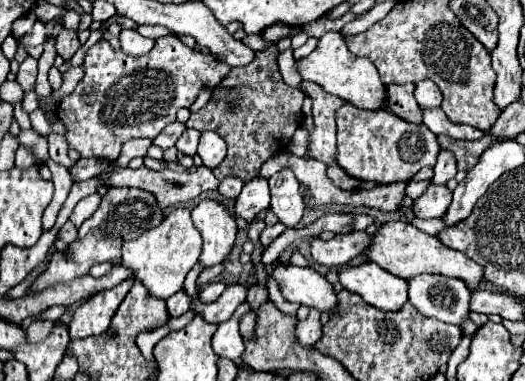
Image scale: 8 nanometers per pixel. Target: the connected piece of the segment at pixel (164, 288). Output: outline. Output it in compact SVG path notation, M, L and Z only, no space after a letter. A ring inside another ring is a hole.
M175 209L165 217L165 221L159 227L149 229L149 233L143 233L137 241L125 241L121 265L127 267L153 297L169 299L183 287L187 273L199 261L201 243L201 235L197 233L191 221L191 211Z

